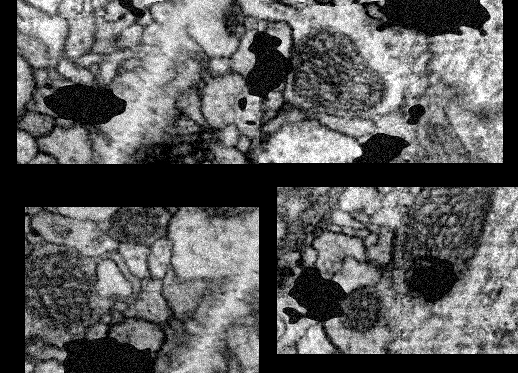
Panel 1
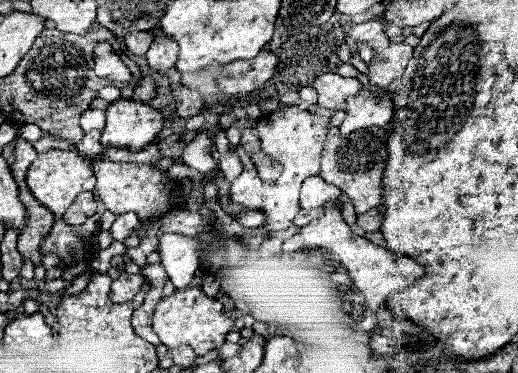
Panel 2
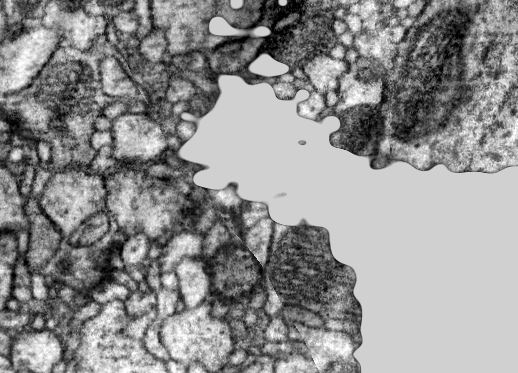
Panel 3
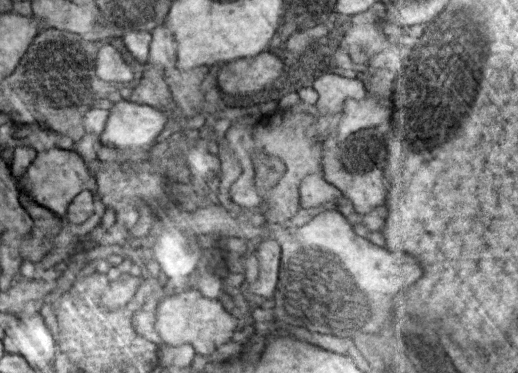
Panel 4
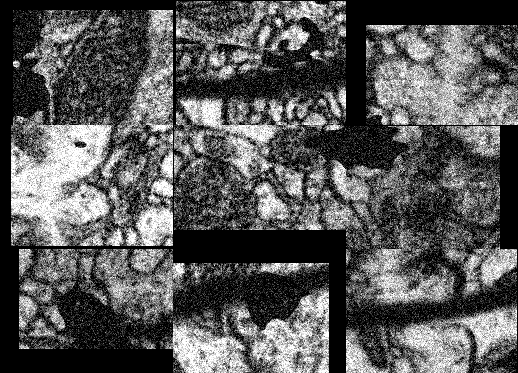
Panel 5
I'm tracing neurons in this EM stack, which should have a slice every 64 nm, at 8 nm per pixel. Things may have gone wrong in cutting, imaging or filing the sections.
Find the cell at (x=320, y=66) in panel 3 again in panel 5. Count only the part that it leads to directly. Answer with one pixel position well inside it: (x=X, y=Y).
(x=154, y=225)

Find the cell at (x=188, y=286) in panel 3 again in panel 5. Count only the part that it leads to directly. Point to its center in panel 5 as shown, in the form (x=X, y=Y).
(x=362, y=352)

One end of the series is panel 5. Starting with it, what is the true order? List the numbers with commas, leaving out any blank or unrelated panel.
5, 1, 4, 2, 3

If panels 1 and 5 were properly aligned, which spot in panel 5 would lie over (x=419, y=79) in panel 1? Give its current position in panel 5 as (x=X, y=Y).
(x=408, y=137)

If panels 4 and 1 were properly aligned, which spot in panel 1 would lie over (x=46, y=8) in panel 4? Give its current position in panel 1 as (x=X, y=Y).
(x=44, y=223)

